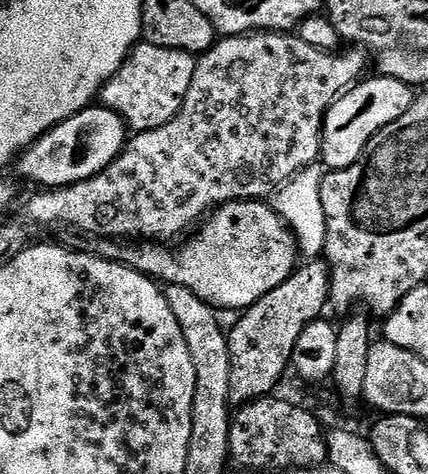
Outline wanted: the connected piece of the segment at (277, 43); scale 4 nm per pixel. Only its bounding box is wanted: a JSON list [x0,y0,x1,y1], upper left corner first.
[24,32,370,244]

